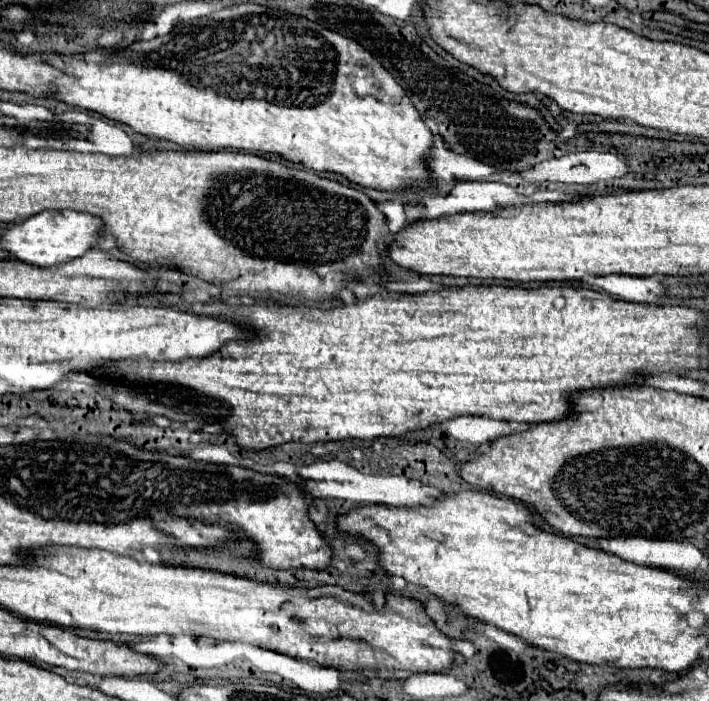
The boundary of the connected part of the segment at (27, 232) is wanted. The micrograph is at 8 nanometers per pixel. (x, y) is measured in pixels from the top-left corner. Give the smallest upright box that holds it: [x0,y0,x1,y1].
[2,209,102,267]

